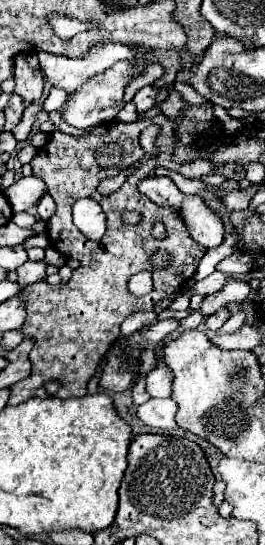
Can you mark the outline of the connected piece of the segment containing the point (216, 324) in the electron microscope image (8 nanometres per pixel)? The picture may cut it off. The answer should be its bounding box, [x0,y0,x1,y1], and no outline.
[206,307,230,331]

